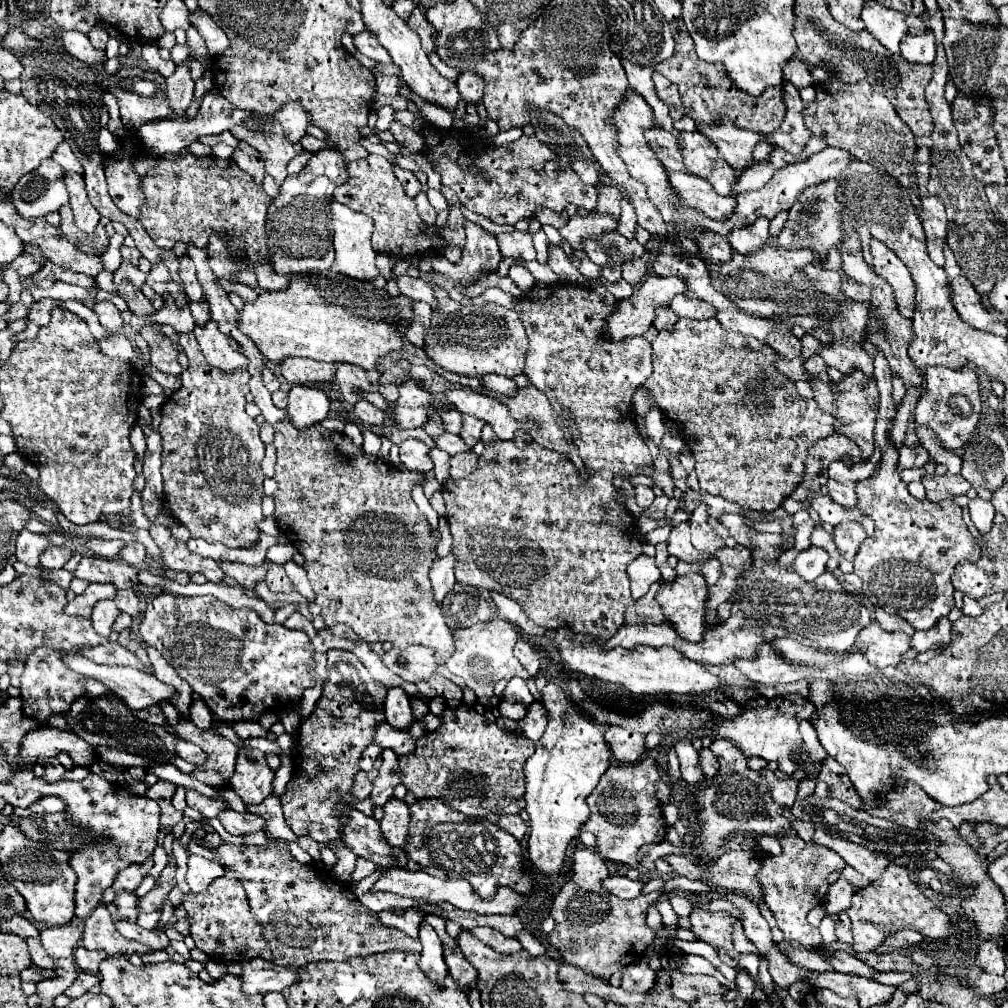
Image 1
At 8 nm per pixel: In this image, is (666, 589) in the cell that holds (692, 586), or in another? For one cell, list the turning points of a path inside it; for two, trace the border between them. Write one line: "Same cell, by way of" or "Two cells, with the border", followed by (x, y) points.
Same cell, by way of (668, 594)

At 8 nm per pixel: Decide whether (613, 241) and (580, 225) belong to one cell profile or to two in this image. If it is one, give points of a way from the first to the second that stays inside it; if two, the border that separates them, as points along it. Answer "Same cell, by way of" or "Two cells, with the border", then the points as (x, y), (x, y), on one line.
Two cells, with the border (582, 250), (581, 240), (583, 238), (590, 238), (594, 235), (599, 235), (604, 231), (612, 231), (617, 229)

